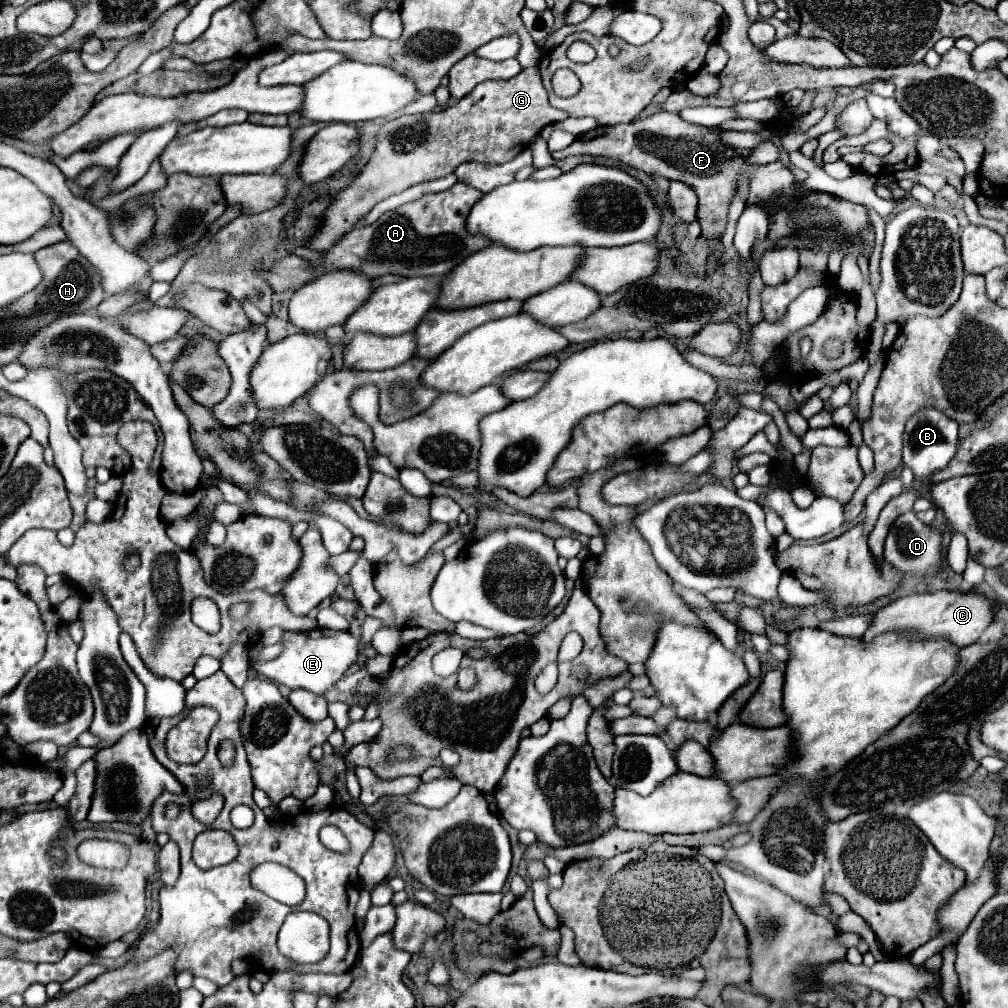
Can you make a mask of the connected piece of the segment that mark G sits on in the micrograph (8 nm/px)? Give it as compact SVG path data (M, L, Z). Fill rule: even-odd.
M530 67L530 69L522 69L522 73L518 77L512 77L508 81L484 81L484 83L476 85L472 93L468 93L464 99L452 103L446 111L432 111L432 113L410 115L410 117L404 115L404 117L384 123L378 131L376 149L374 149L368 165L350 183L350 187L346 187L344 191L340 191L334 197L334 201L328 205L328 209L324 213L324 225L320 225L320 229L316 229L316 237L312 237L312 241L308 241L306 247L314 249L314 251L328 249L330 245L334 245L334 241L338 237L348 233L378 201L382 201L394 193L400 193L416 183L442 179L442 177L454 173L456 167L462 163L476 161L476 163L490 163L490 165L496 163L498 165L498 163L506 163L506 161L514 159L522 149L528 147L530 139L534 135L538 135L538 131L542 127L556 123L560 119L566 119L566 115L562 115L562 111L550 107L538 67Z

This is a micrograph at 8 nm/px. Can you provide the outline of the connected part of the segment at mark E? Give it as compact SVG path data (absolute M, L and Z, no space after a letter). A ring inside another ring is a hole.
M312 629L306 633L286 631L281 639L284 642L284 651L270 661L260 661L258 655L262 651L262 643L256 643L248 649L252 669L258 675L264 675L280 685L294 689L308 689L312 693L324 693L332 685L338 683L338 679L344 675L344 671L354 663L358 657L358 639L352 637L348 631L328 631L328 629Z

